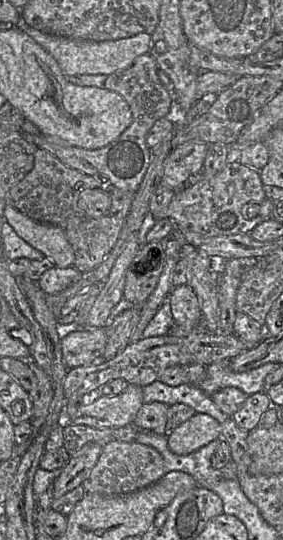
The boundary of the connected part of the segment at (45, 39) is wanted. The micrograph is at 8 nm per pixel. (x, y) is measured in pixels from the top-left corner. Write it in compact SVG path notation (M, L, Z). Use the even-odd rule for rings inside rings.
M22 21L18 25L53 56L66 76L84 74L110 75L130 67L137 57L149 53L151 45L151 35L147 33L138 33L132 37L117 40L91 41L46 34L35 28L24 26Z

